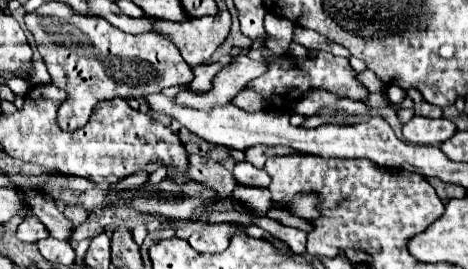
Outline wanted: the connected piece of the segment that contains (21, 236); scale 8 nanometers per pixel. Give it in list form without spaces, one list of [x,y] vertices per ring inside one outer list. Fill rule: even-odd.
[[[26,216],[22,220],[22,224],[18,226],[18,232],[16,232],[18,240],[22,242],[38,242],[42,238],[48,238],[48,228],[42,226],[42,222],[34,216]]]

